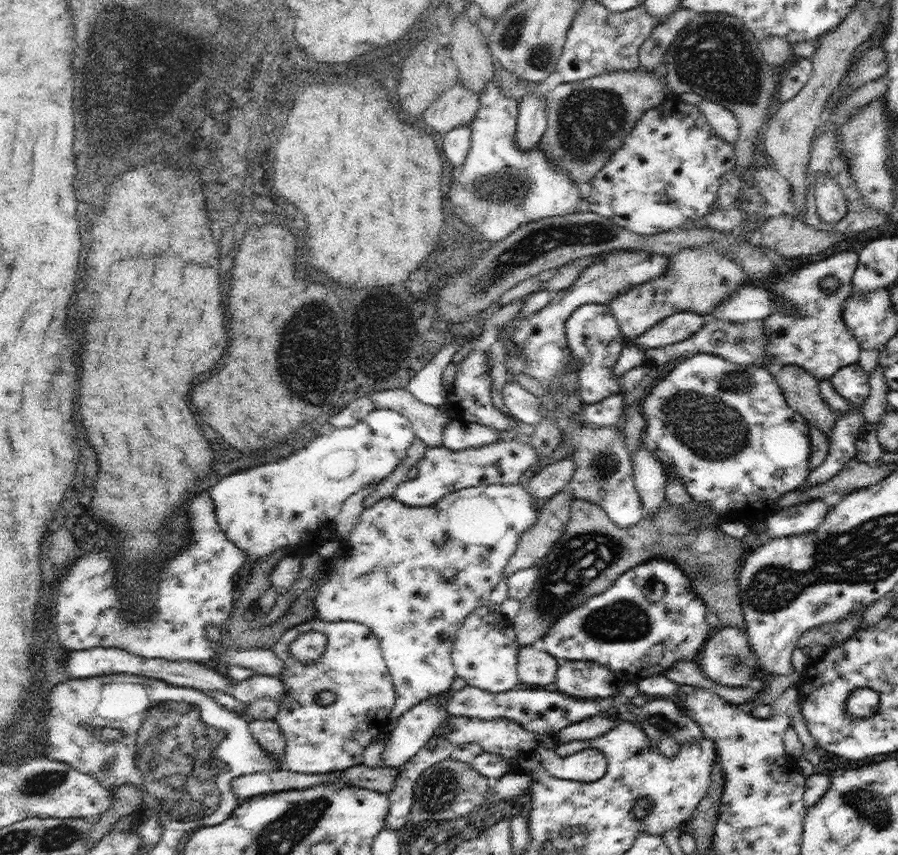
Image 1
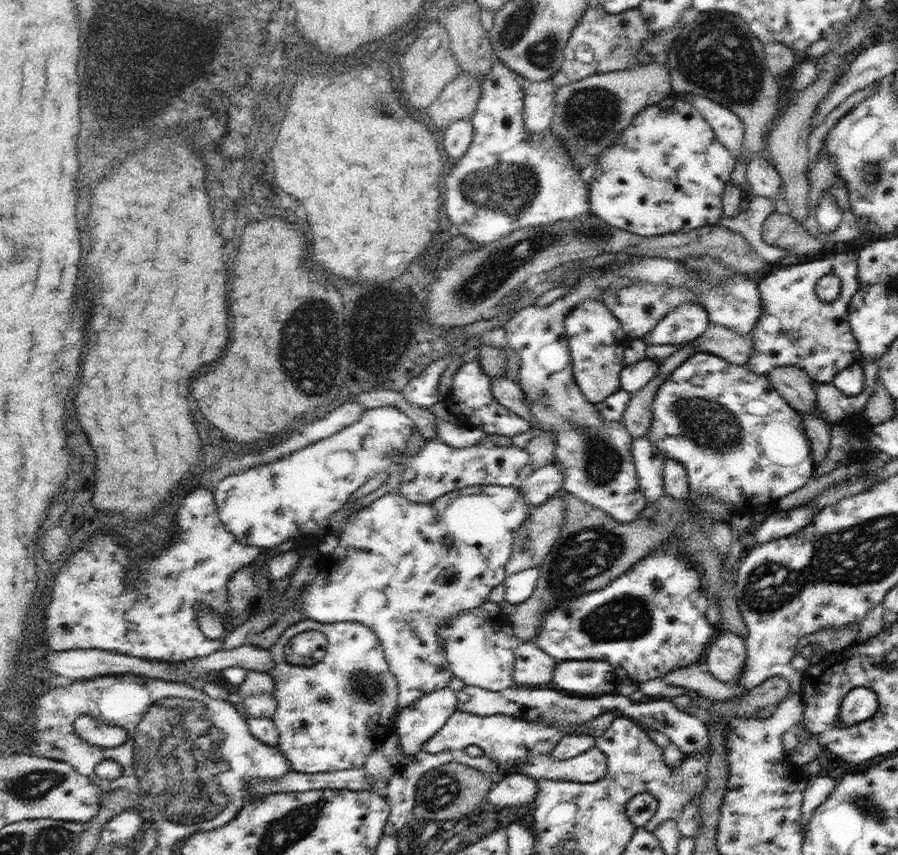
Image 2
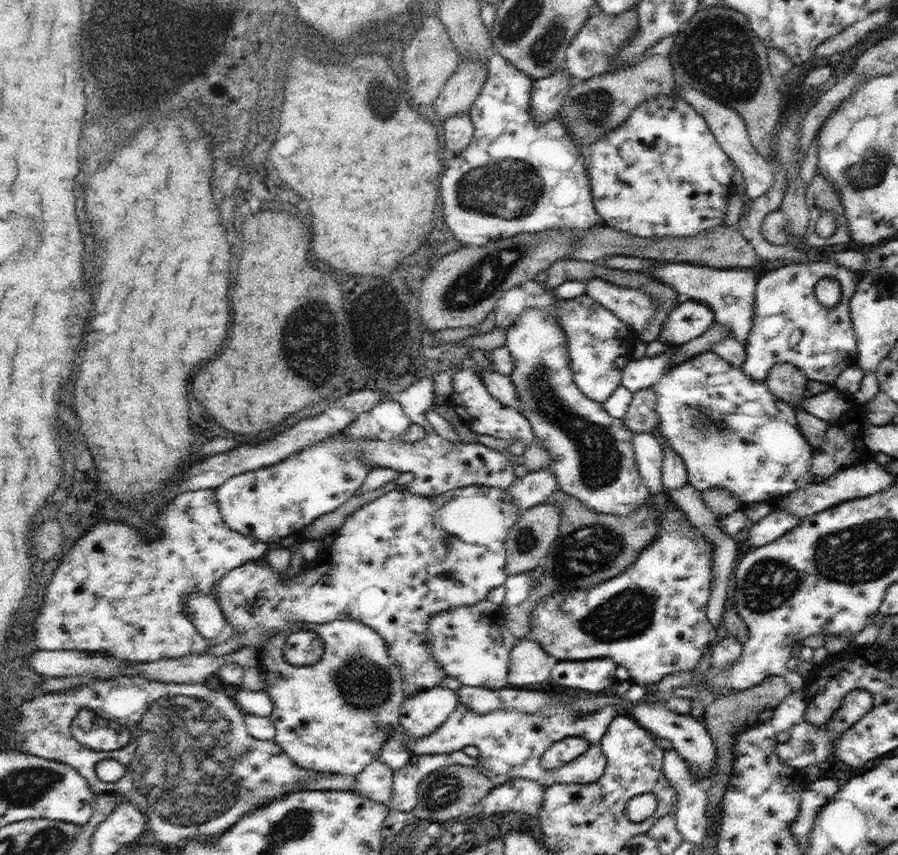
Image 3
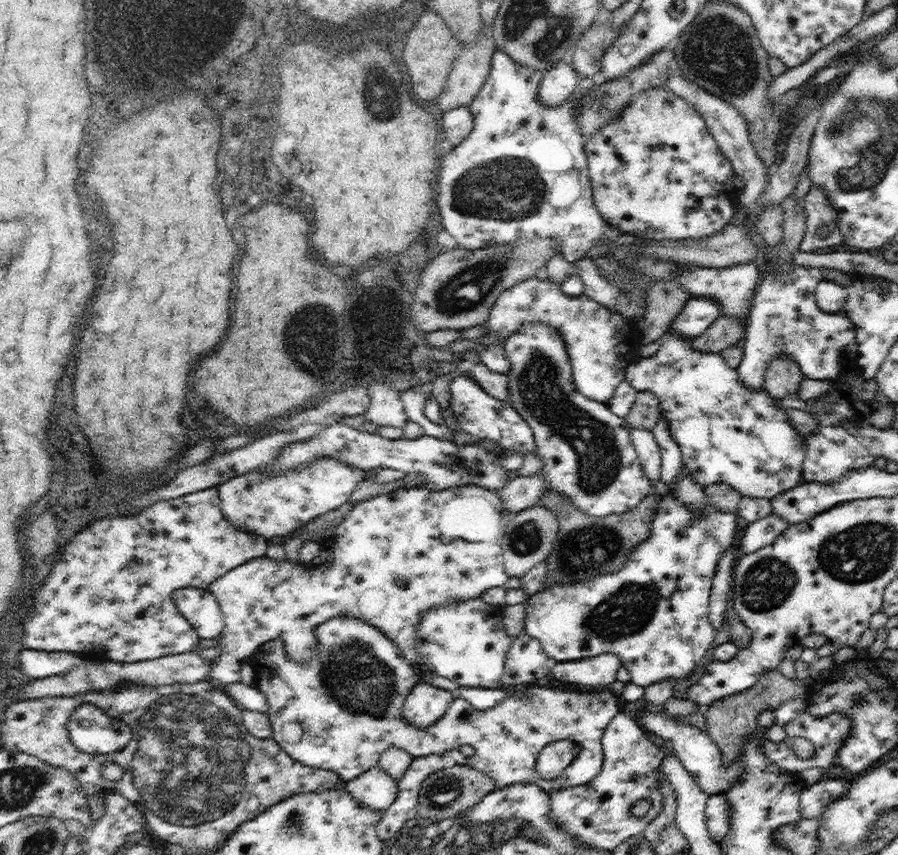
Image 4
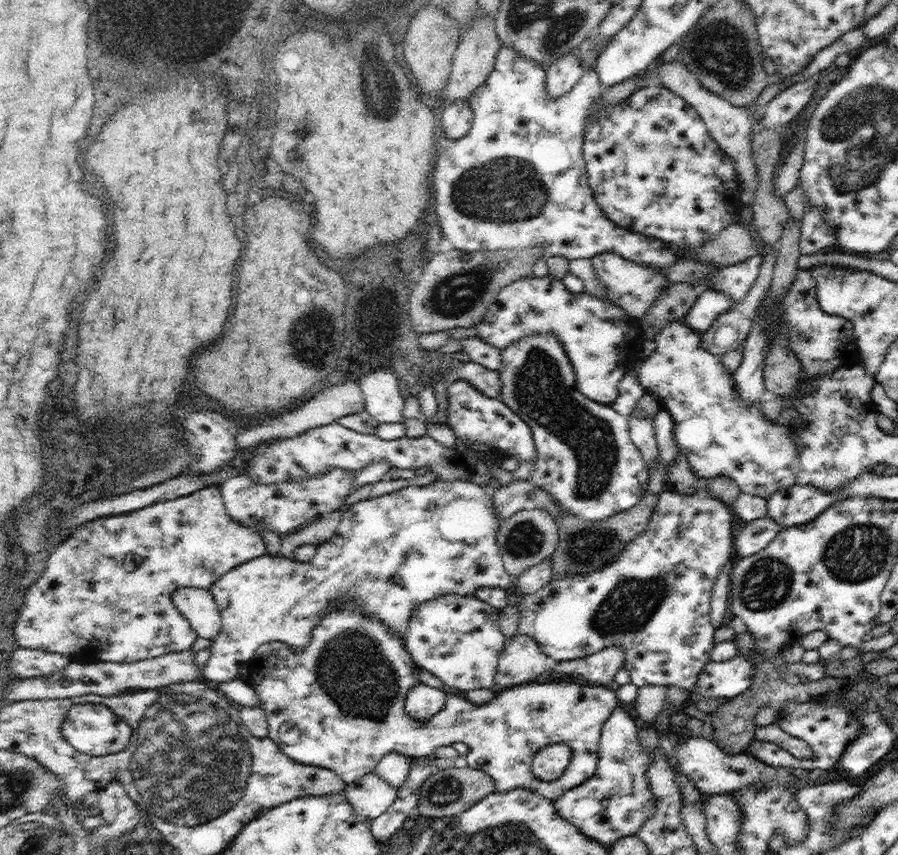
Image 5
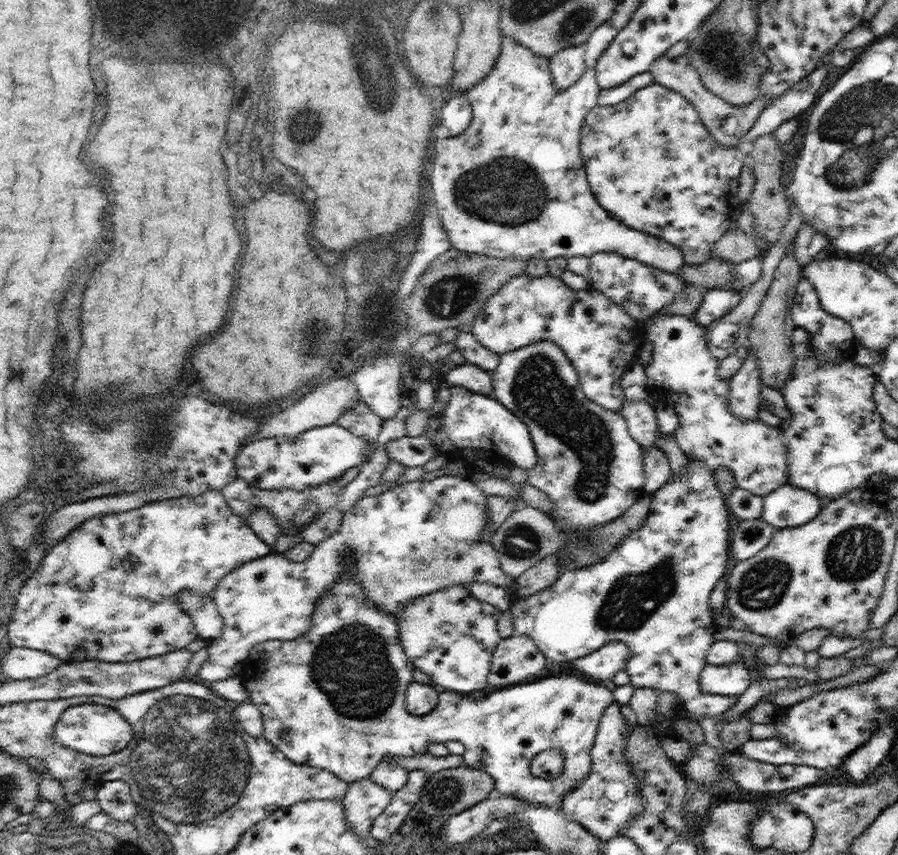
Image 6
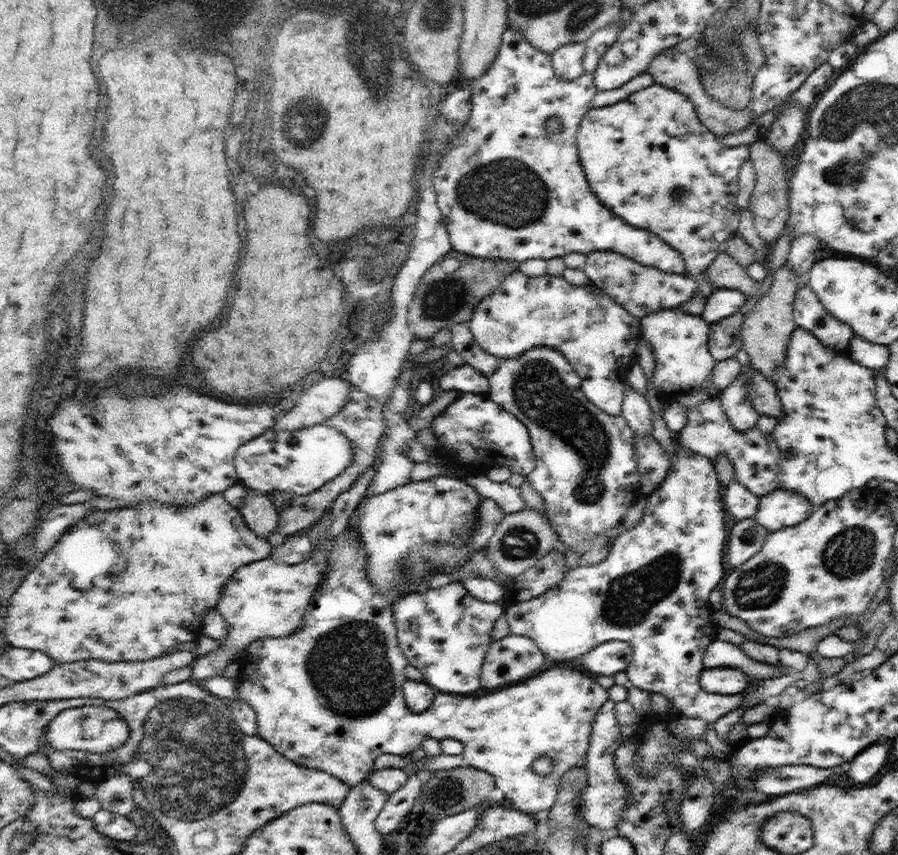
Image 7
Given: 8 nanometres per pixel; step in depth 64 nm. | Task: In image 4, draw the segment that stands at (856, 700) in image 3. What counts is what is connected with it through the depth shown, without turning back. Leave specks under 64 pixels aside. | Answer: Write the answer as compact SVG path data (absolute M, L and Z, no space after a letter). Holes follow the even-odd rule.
M803 710L797 718L793 718L793 722L787 722L783 728L787 732L787 738L795 738L795 736L801 736L801 738L807 738L811 744L813 744L813 756L807 758L807 760L801 760L797 758L785 744L781 742L771 742L771 740L765 740L761 744L761 752L773 762L777 764L779 768L791 772L791 774L799 774L801 770L805 768L827 768L831 766L831 762L837 762L837 754L841 750L841 744L847 740L849 732L851 732L851 720L845 716L845 714L827 714L825 718L817 718L813 714L809 714L807 710Z

